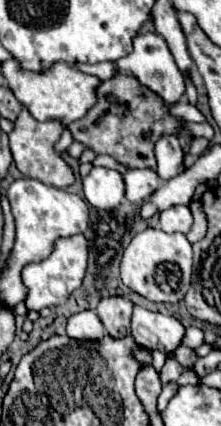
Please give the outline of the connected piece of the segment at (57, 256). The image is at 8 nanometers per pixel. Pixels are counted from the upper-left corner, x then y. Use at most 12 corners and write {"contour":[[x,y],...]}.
{"contour":[[84,235],[22,269],[26,307],[66,303],[88,263]]}

